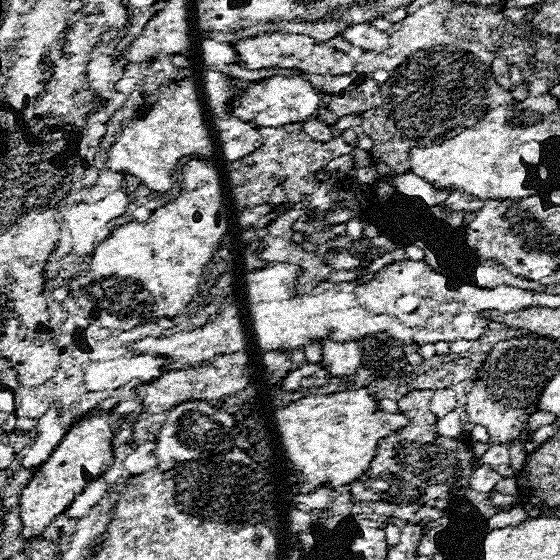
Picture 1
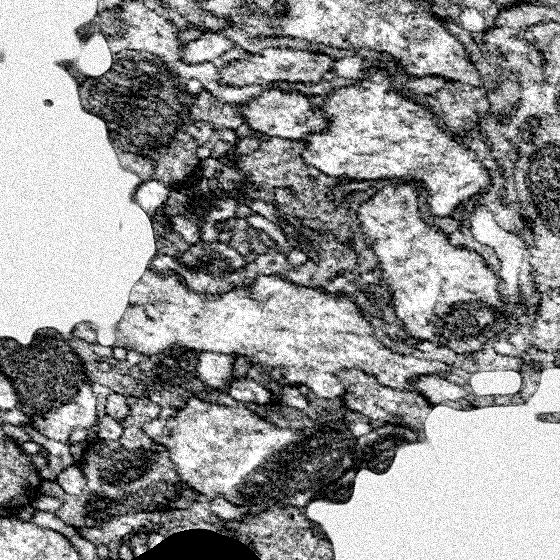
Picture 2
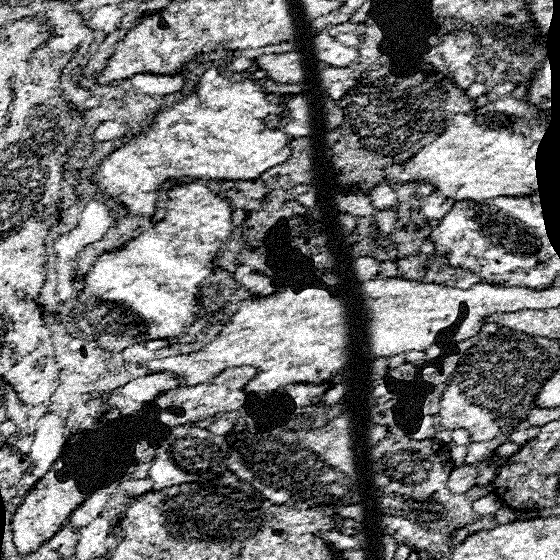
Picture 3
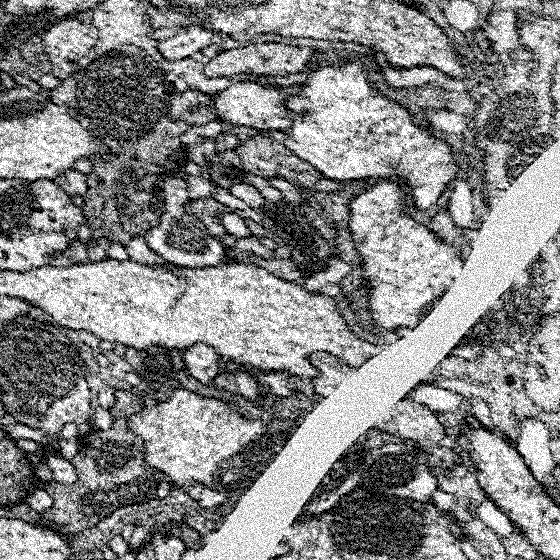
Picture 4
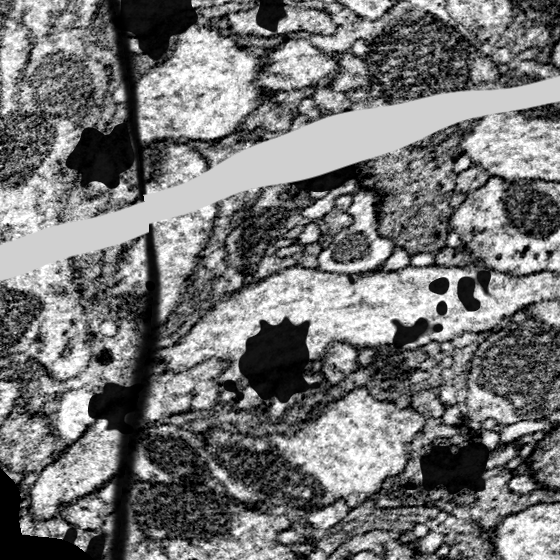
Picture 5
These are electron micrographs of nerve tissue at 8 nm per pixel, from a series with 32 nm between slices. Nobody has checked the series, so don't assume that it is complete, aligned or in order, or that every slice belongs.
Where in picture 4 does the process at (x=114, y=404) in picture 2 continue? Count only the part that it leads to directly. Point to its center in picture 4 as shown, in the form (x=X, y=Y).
(x=107, y=396)

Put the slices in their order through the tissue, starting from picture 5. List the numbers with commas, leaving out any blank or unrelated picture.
5, 4, 3, 2, 1

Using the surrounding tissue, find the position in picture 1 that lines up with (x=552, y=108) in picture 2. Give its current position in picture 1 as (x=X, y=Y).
(x=57, y=79)

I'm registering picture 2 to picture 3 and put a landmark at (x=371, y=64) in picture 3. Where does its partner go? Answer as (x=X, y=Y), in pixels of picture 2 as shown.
(x=161, y=62)

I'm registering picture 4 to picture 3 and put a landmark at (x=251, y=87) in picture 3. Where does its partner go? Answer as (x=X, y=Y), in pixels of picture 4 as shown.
(x=322, y=79)

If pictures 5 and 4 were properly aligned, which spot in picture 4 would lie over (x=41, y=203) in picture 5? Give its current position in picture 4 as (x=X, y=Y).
(x=555, y=263)

